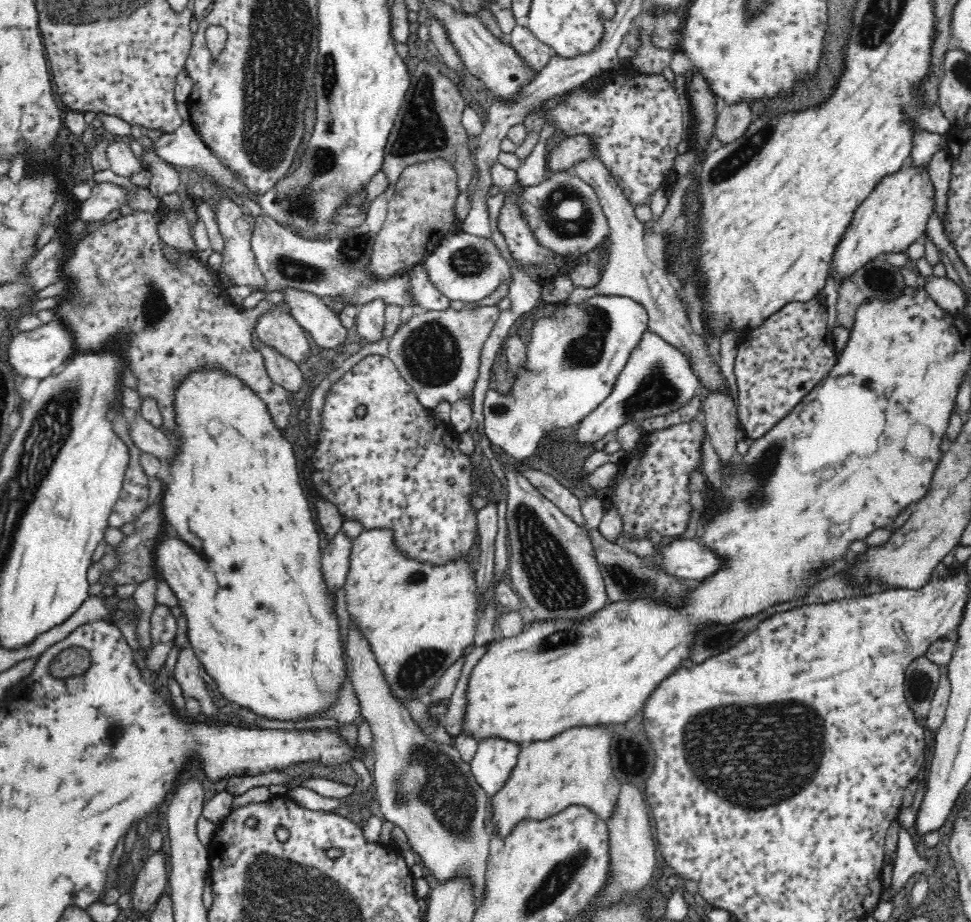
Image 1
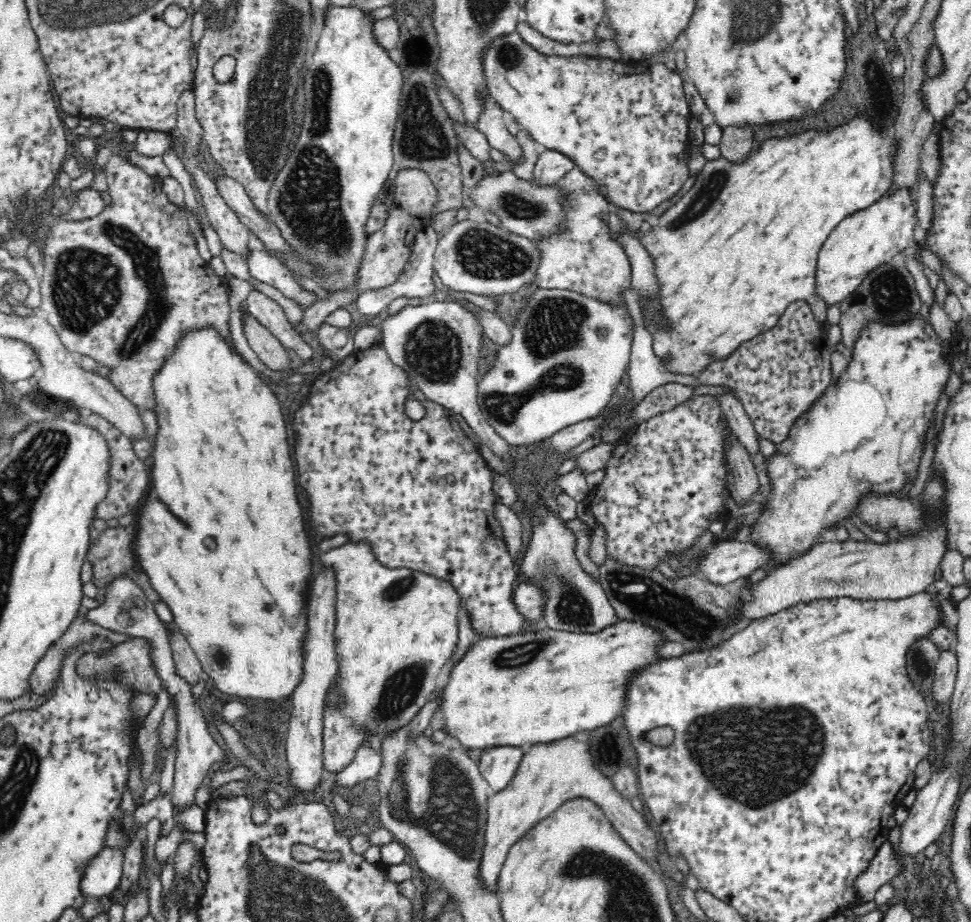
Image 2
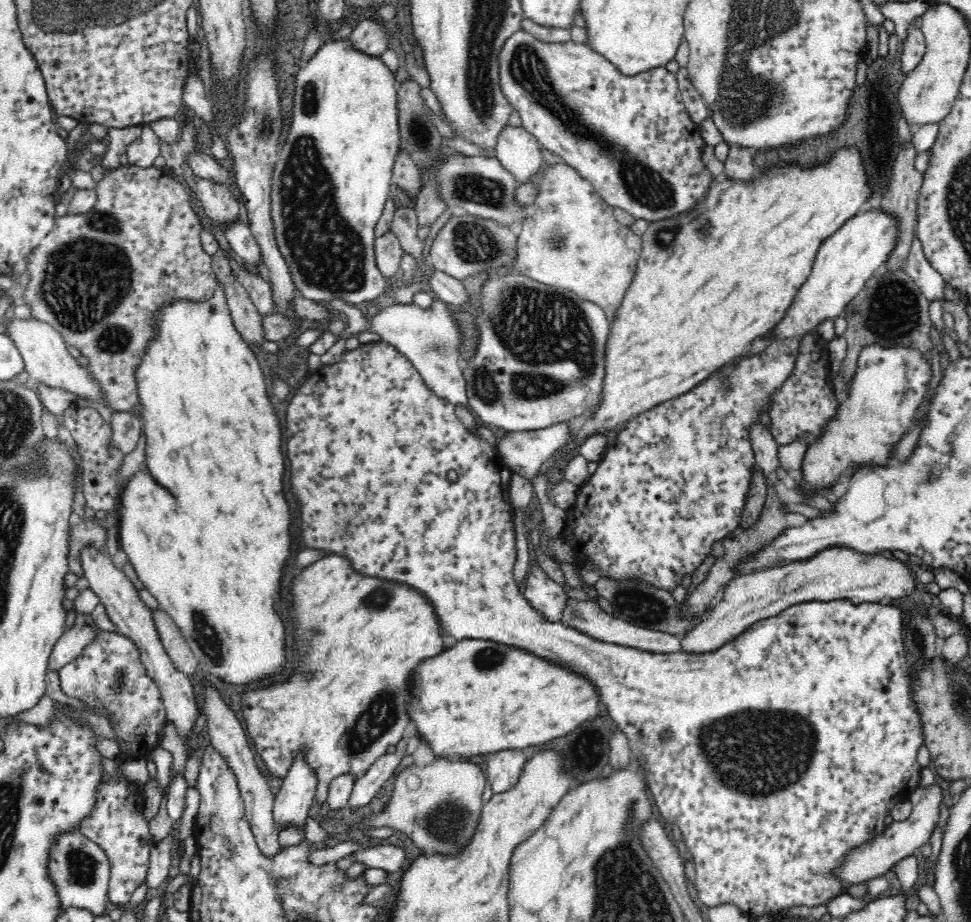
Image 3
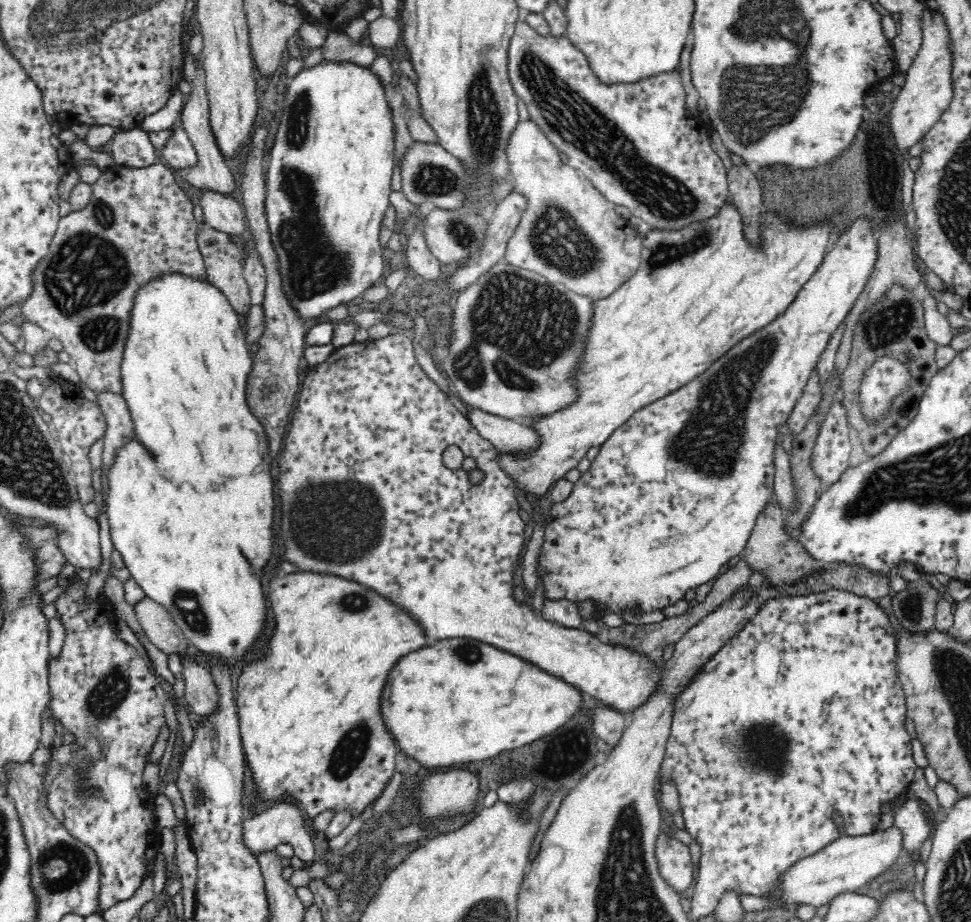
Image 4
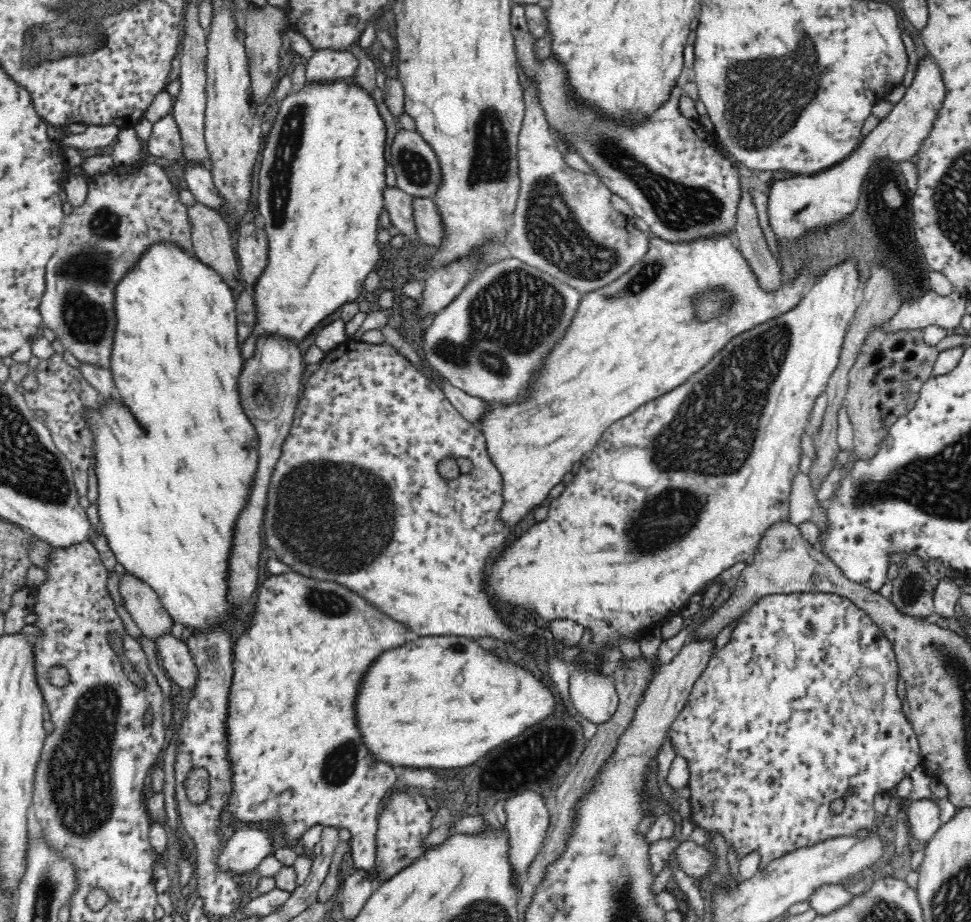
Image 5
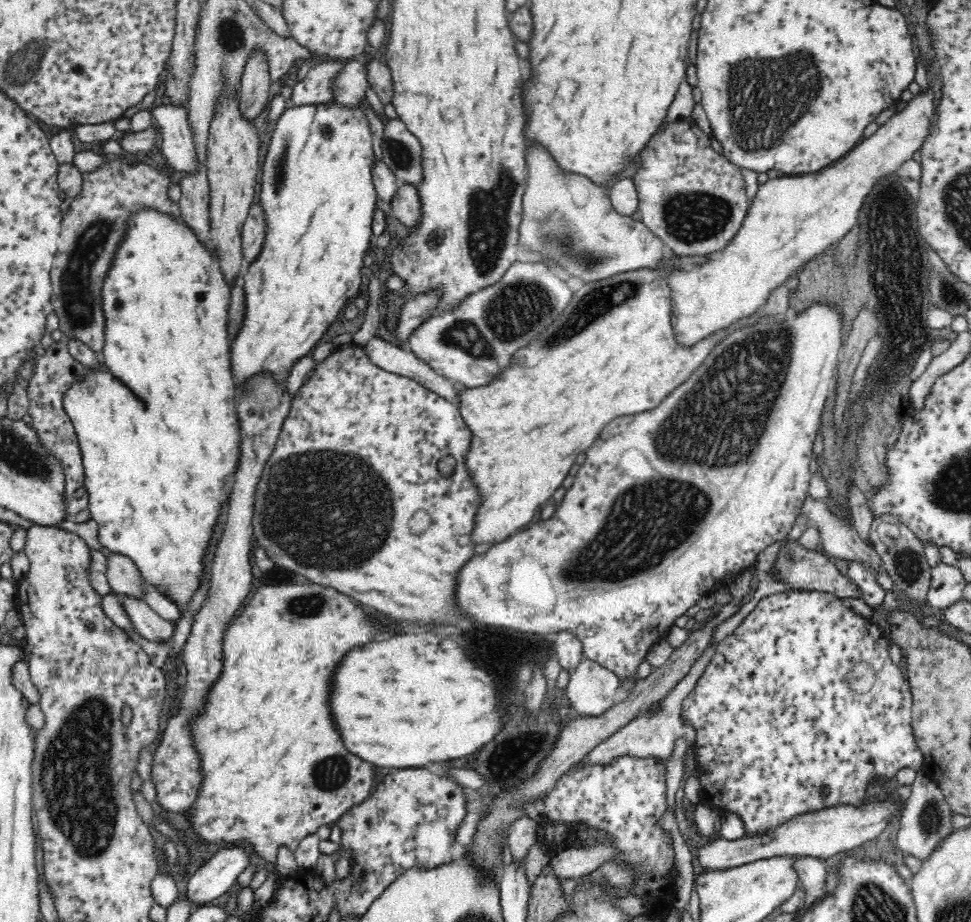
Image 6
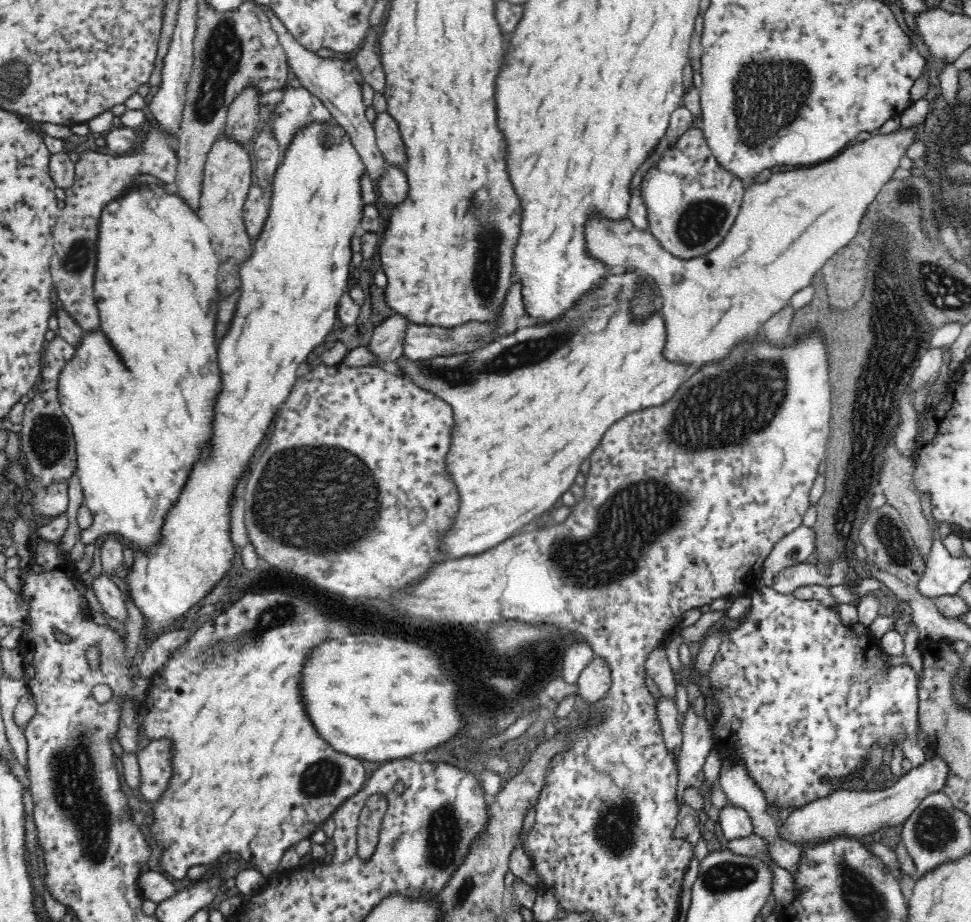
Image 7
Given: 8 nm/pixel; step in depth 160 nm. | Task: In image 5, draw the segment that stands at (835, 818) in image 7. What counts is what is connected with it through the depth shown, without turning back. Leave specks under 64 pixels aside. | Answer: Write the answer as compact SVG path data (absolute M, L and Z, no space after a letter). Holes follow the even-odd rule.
M689 839L682 841L672 852L672 861L681 874L689 878L699 878L706 874L714 859L710 857L709 849L697 845Z

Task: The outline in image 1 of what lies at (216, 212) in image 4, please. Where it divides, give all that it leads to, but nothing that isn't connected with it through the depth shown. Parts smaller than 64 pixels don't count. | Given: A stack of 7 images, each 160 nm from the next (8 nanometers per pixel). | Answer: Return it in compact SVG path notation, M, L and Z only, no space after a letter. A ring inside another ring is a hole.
M293 288L284 290L282 294L283 302L292 309L292 317L304 330L308 330L320 348L336 349L348 340L349 328L342 325L338 314L324 304L318 295Z

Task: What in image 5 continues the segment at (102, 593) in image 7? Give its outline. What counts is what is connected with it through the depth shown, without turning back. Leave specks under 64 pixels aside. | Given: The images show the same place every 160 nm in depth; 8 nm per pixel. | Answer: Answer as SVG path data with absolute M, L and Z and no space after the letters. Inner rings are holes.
M168 634L156 643L156 650L160 653L164 670L170 680L178 684L182 690L192 694L196 690L200 675L187 644Z

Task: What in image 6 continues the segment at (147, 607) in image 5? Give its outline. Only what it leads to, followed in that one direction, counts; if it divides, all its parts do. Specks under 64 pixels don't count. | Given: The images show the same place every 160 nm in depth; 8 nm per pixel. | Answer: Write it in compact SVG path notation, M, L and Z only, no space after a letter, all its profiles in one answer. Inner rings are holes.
M110 553L105 574L113 594L143 602L146 600L141 572L129 558Z

